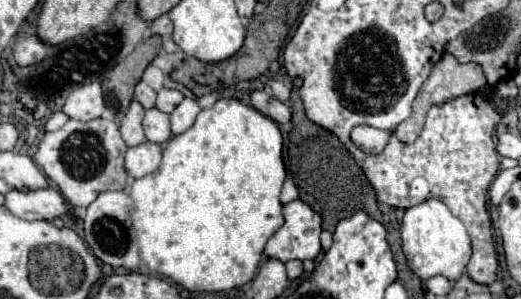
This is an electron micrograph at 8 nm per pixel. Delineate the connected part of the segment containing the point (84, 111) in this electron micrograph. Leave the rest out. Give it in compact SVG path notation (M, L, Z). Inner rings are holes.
M90 82L86 86L76 86L62 106L62 112L74 120L94 120L105 112L104 90L100 82ZM103 92L103 96L102 96Z

